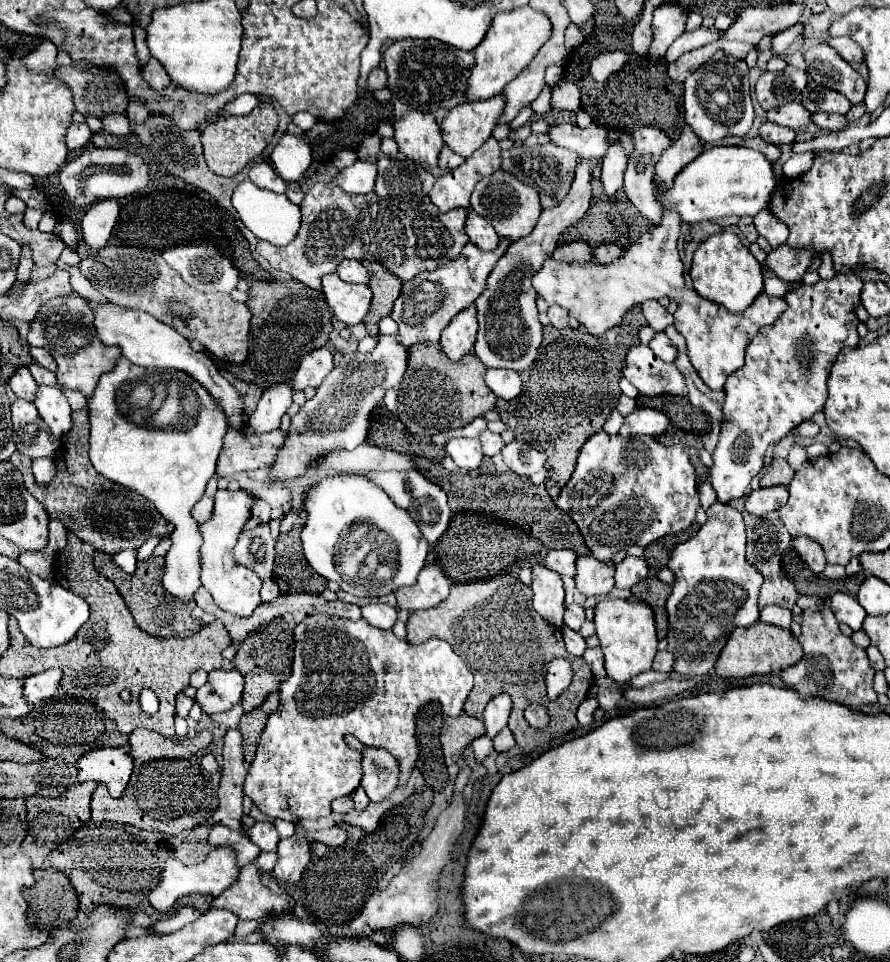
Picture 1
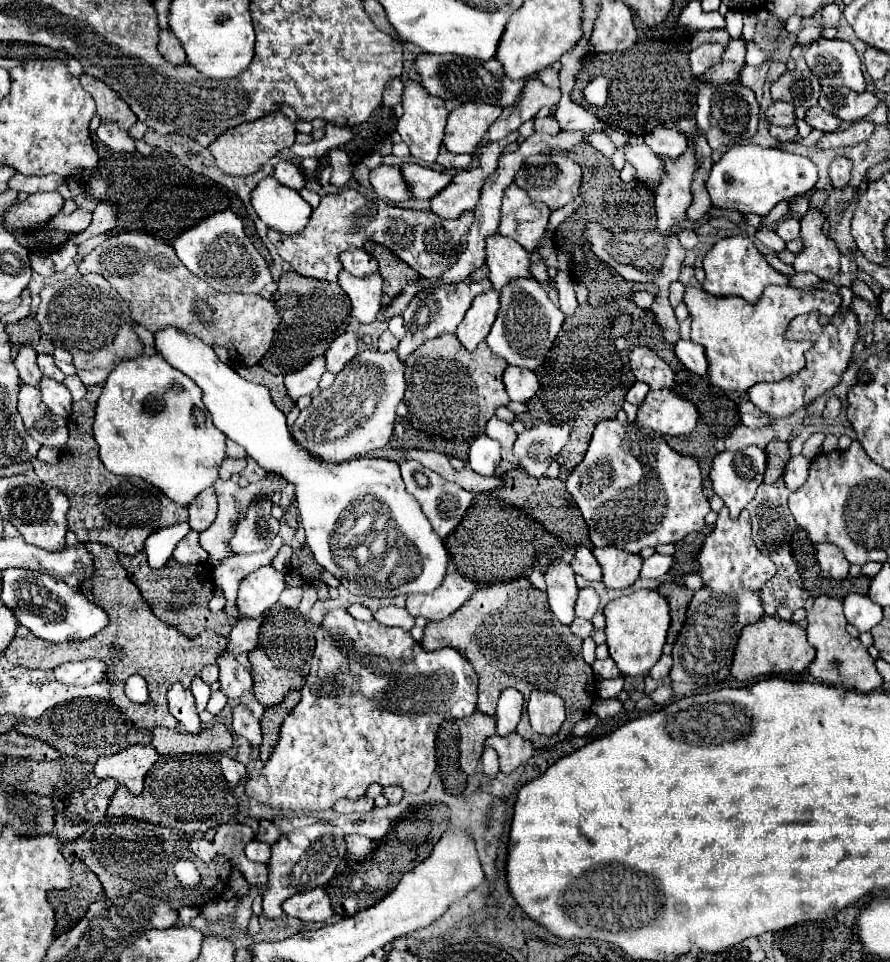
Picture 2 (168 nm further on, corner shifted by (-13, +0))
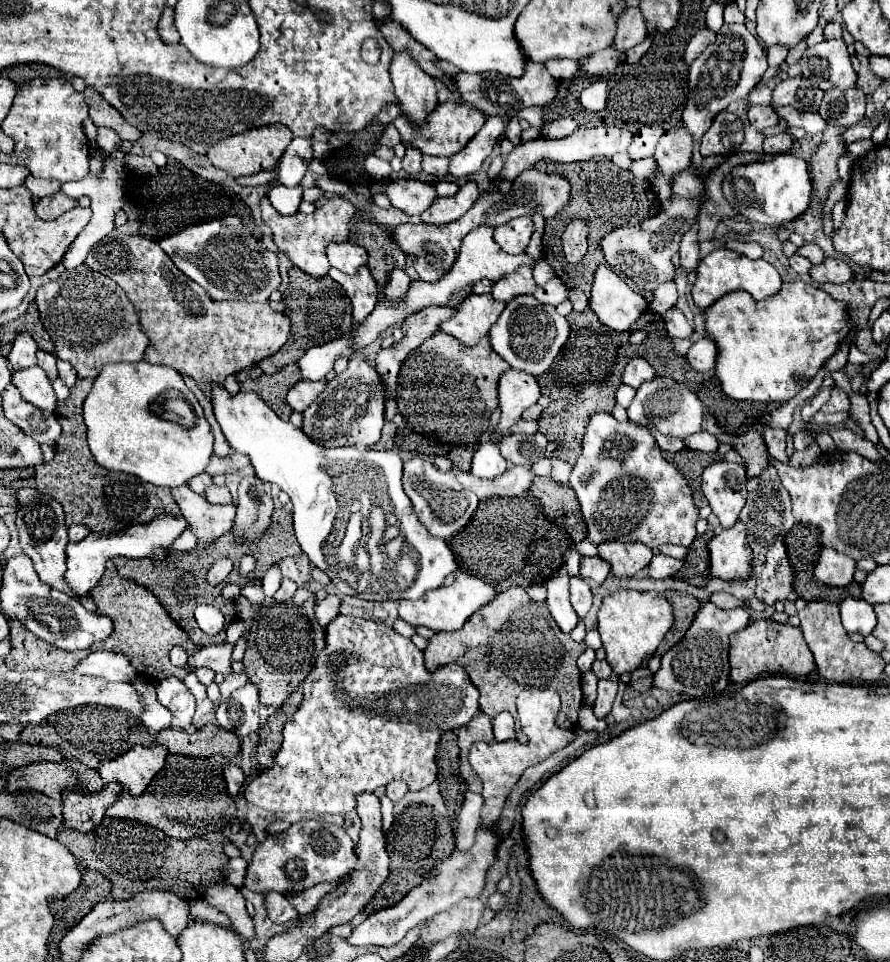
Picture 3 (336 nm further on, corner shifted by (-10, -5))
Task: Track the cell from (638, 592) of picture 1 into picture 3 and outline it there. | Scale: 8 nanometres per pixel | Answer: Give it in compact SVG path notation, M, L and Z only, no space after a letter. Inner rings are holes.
M666 591L664 593L666 601L672 605L674 609L674 625L670 629L670 633L666 635L664 643L658 647L658 655L662 655L664 651L668 651L672 645L676 645L684 633L688 631L692 619L694 619L694 613L700 609L700 603L696 597L688 595L688 593L682 593L682 591Z

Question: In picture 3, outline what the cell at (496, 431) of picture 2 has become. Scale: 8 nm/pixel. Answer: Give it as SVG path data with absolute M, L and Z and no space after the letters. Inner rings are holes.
M508 369L500 377L498 399L500 399L502 417L500 417L500 423L494 427L494 433L498 433L498 439L510 435L510 425L514 425L520 413L532 403L536 403L538 397L540 397L540 387L532 375L524 371Z

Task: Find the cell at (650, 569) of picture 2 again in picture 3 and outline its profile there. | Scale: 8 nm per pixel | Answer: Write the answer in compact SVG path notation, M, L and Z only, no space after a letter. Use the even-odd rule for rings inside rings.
M662 553L654 555L650 565L648 565L648 577L650 579L666 579L672 577L674 573L680 571L680 567L684 565L684 561L678 561L674 557L666 557Z

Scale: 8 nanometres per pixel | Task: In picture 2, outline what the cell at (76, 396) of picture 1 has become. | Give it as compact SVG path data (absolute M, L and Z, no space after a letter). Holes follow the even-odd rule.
M69 376L69 378L65 378L63 384L69 388L73 400L81 400L81 398L83 398L83 394L85 394L85 386L83 386L83 382L81 382L77 376Z

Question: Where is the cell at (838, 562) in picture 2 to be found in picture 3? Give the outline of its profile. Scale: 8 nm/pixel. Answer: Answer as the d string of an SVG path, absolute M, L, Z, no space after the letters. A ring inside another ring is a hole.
M822 547L820 557L814 565L814 577L816 581L822 581L832 587L846 587L852 583L854 569L856 569L856 561L836 553L834 549Z

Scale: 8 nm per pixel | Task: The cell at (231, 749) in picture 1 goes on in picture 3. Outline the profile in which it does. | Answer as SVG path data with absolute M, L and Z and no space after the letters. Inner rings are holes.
M248 683L236 689L228 699L222 699L218 703L218 725L236 733L238 737L248 737L260 729L258 707L258 689L252 683Z

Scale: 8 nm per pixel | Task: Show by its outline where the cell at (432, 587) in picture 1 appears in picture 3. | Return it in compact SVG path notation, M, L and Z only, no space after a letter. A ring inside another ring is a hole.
M458 573L452 585L442 585L438 589L428 591L422 599L418 601L400 601L400 619L404 619L406 623L418 627L430 627L432 631L454 631L460 629L464 625L464 621L476 611L480 609L480 605L488 603L492 597L496 595L494 587L488 585L486 581L470 575L470 573Z

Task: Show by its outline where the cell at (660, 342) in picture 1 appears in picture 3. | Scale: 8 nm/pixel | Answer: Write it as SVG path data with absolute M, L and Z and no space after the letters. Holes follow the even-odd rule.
M700 339L698 343L694 343L686 355L688 363L692 365L692 369L696 371L710 371L714 369L714 359L716 359L716 345L710 339Z

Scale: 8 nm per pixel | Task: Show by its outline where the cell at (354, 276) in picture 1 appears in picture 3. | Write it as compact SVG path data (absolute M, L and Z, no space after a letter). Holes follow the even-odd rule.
M332 243L332 245L328 245L326 255L328 255L328 261L332 267L336 267L348 275L354 275L368 261L366 249L352 245L352 243L340 243L340 245Z

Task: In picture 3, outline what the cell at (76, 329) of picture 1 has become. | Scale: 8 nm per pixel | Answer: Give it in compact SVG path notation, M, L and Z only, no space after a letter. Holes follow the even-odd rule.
M80 265L76 269L66 269L58 279L48 281L36 291L36 305L40 311L40 321L50 335L50 339L56 345L56 355L68 363L74 365L78 371L78 377L82 379L94 379L102 365L106 363L120 363L120 361L140 361L144 357L144 349L148 347L148 337L142 333L138 325L138 315L132 303L128 301L126 293L112 283L112 279L88 269L86 265Z

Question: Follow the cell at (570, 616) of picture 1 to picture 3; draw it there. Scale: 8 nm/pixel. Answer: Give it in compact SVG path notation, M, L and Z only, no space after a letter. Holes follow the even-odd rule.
M576 577L570 579L570 603L572 603L572 607L580 619L590 611L592 593L590 593L590 585L586 581L576 579Z

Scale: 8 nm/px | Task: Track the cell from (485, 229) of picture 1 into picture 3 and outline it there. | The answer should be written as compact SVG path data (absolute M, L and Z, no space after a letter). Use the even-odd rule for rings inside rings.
M522 265L510 275L504 275L502 279L494 281L492 285L492 297L496 301L510 301L516 295L532 295L536 291L536 281L532 279L532 267Z

